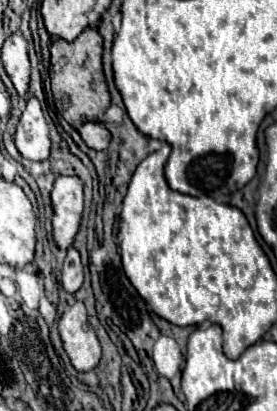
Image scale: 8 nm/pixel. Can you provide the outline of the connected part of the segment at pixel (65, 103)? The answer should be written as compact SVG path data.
M84 29L80 37L72 43L56 39L56 51L60 51L60 59L50 67L50 79L52 79L52 93L56 109L62 113L62 117L78 127L82 121L102 121L106 109L110 107L110 93L104 81L102 73L102 37L96 29Z

